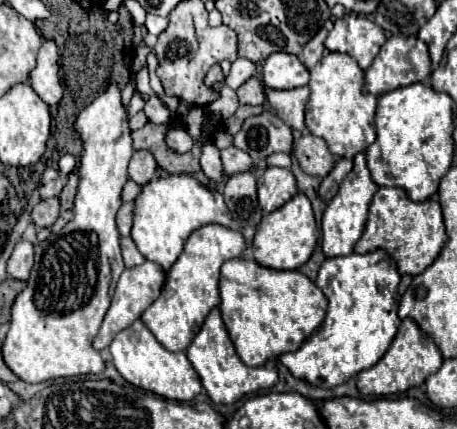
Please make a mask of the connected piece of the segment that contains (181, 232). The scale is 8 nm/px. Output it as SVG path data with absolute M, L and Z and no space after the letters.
M173 174L167 178L155 178L143 186L143 192L135 200L131 236L139 252L147 260L161 264L167 272L183 252L183 244L191 236L191 232L205 224L231 224L231 212L223 202L223 196L217 190L205 188L189 174Z

